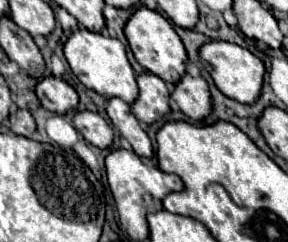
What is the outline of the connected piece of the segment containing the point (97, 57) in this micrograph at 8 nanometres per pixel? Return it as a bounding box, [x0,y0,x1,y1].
[64,26,138,102]

